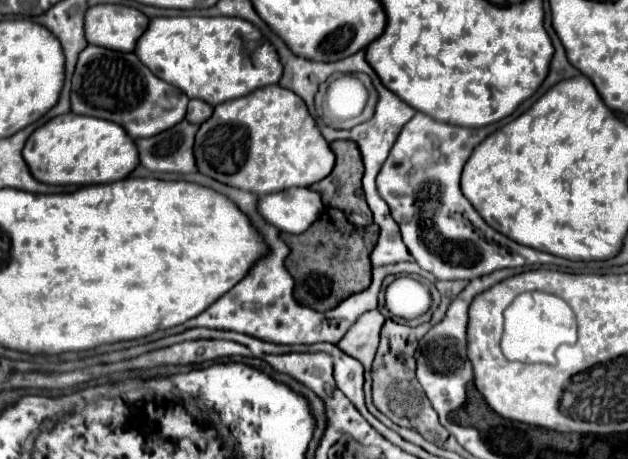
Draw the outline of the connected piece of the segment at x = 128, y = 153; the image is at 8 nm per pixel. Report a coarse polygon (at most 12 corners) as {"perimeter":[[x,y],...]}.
{"perimeter":[[62,114],[22,156],[44,184],[108,184],[138,166],[108,120]]}

